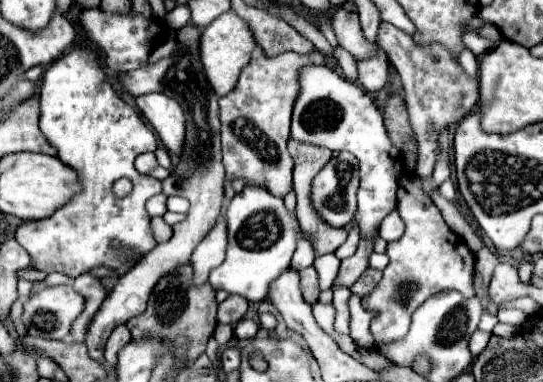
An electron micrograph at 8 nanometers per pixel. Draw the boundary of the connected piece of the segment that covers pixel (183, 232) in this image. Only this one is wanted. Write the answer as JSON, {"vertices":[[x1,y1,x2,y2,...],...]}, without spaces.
{"vertices":[[183,26,177,30,177,50,171,58,165,58,157,64,149,64,145,68,139,68,135,72,127,72,125,76,119,76,119,86,129,96,141,96,151,92,163,92,177,100,187,116,187,132,185,132,185,144,183,152,179,156,179,164,171,170,171,174,161,182,165,196,183,196,191,202,191,208,187,212,187,218,173,226,173,236,167,242,157,244,147,256,143,256,127,274,119,278,119,282,113,286,109,296,103,300,99,312,91,318,85,344,89,350,89,356,93,360,103,358,105,342,111,334,111,330,119,324,125,324,129,318,139,316,147,308,147,300,151,296,151,288,171,272,171,268,177,268,179,264,187,264,191,258,191,252,195,246,207,236,209,228,215,226,217,216,223,206,223,182,225,182,225,168,221,164,221,142,219,142,219,106,217,96,211,90,203,66,199,60,199,36,201,28,195,26]]}

